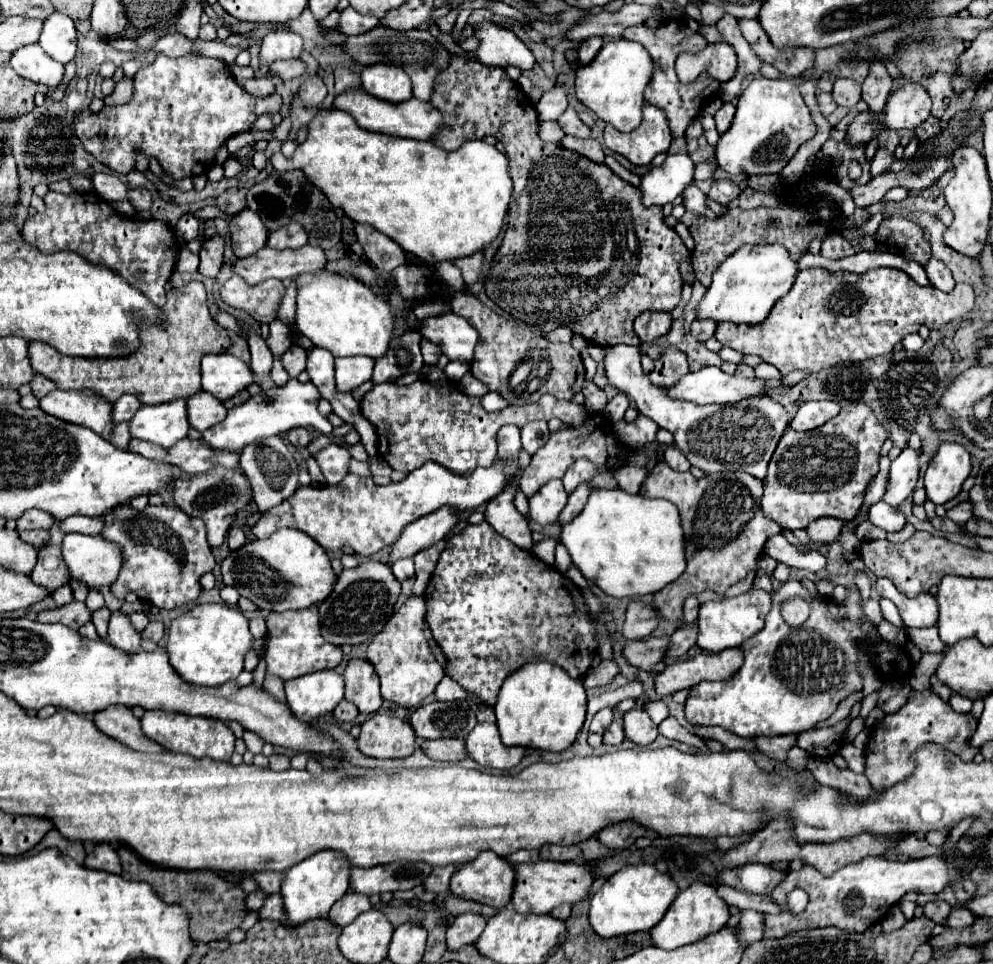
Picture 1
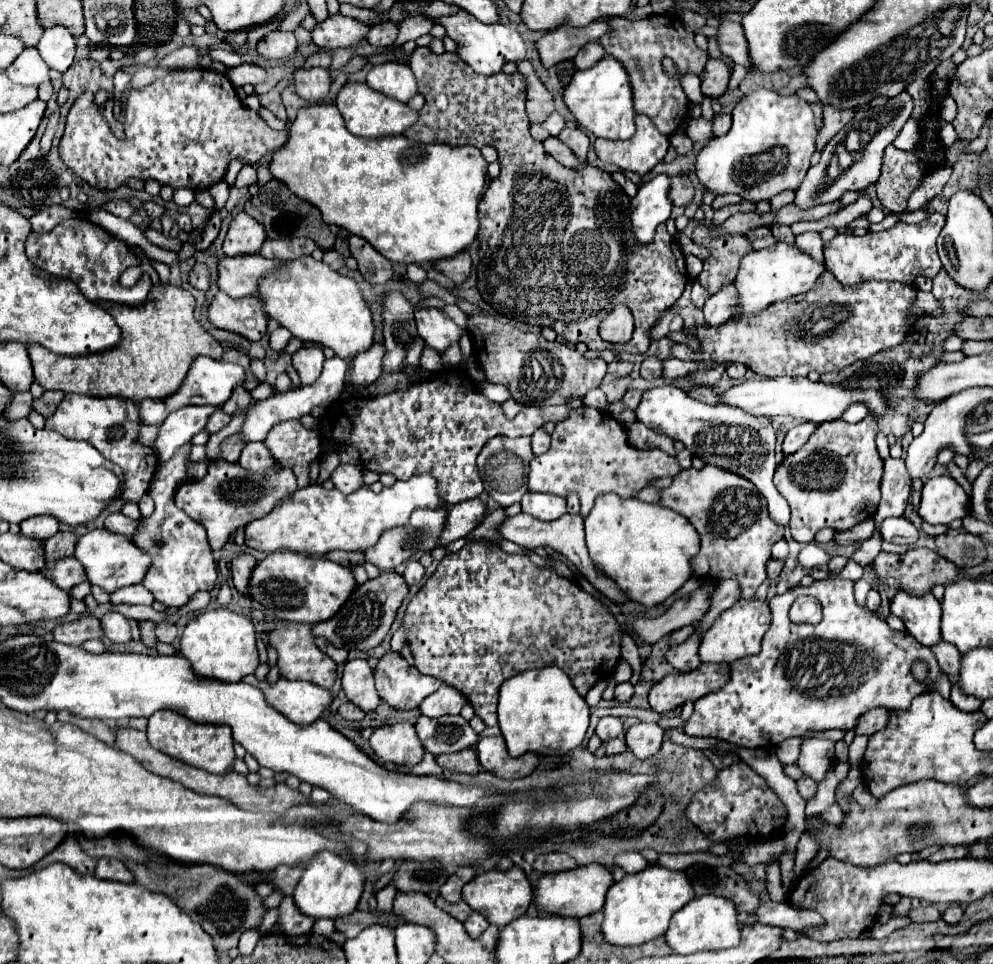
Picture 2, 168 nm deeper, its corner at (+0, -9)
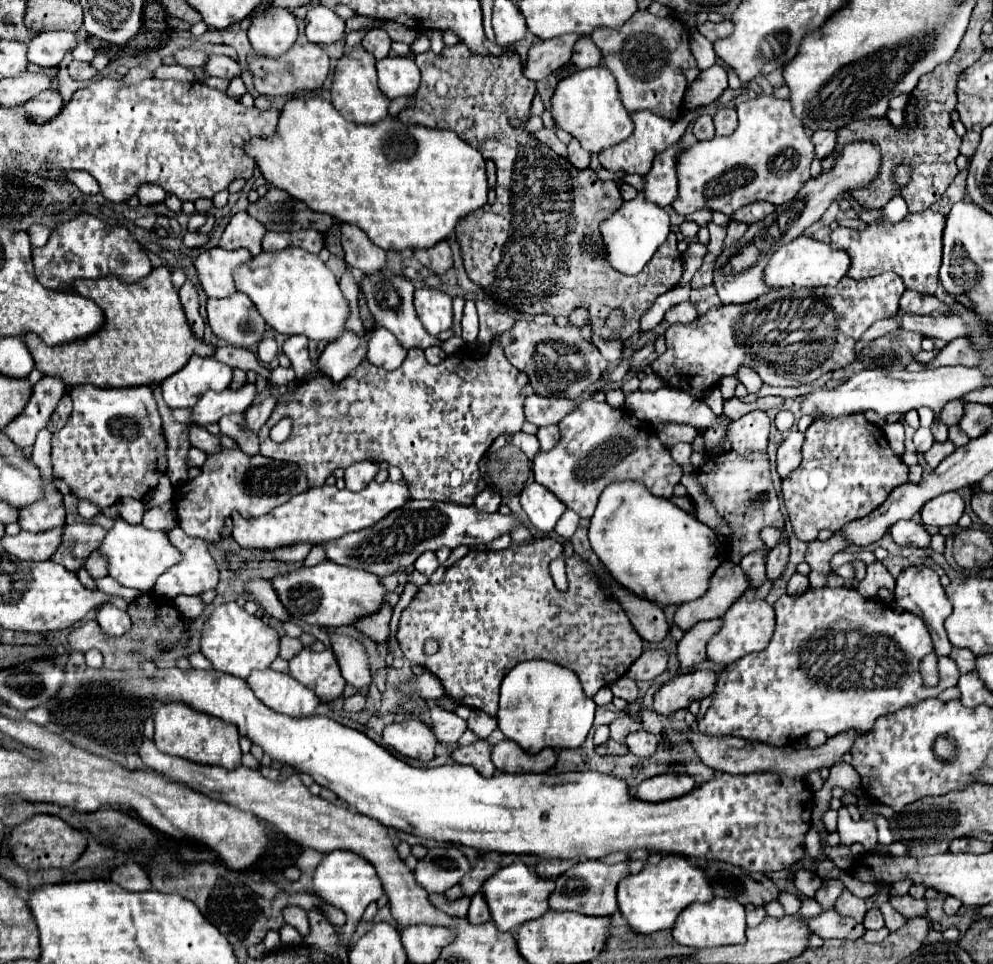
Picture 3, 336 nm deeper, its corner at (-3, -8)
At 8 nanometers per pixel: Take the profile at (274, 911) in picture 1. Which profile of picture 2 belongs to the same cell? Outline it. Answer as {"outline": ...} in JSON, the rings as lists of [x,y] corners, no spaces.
{"outline":[[[286,896],[280,904],[280,926],[284,930],[284,934],[290,934],[290,936],[300,936],[304,932],[310,932],[312,930],[312,924],[314,924],[314,918],[302,914],[294,902],[292,896]]]}

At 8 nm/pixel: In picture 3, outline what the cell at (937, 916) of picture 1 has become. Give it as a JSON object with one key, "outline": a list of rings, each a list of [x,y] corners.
{"outline":[[[905,895],[905,897],[891,897],[891,905],[905,917],[905,919],[911,919],[911,917],[919,917],[919,915],[925,915],[927,913],[927,903],[925,899],[913,899],[911,895]]]}

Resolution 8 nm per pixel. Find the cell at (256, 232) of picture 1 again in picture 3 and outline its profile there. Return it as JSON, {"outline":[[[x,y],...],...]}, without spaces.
{"outline":[[[239,211],[231,217],[229,225],[225,227],[219,247],[229,249],[229,251],[245,247],[253,255],[259,255],[261,253],[261,239],[263,239],[265,231],[267,229],[257,219],[253,219],[247,211]]]}

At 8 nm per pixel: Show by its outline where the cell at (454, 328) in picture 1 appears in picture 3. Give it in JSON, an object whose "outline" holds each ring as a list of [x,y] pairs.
{"outline":[[[417,289],[415,291],[415,311],[421,319],[425,331],[433,337],[447,331],[453,325],[451,297],[437,289]]]}

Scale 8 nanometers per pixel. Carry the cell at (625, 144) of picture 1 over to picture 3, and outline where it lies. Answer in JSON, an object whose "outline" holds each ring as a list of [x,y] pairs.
{"outline":[[[641,111],[641,113],[633,113],[631,115],[635,121],[635,131],[629,139],[603,149],[599,153],[599,161],[605,169],[609,171],[627,171],[627,173],[637,173],[637,175],[647,175],[651,169],[651,163],[655,159],[655,155],[659,155],[663,149],[667,149],[669,145],[677,143],[681,139],[681,135],[685,133],[685,123],[691,121],[691,117],[683,115],[677,121],[667,121],[663,117],[653,115],[651,111]]]}

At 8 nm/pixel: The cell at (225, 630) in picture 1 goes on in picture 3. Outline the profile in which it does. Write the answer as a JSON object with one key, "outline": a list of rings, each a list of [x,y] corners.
{"outline":[[[225,603],[205,621],[199,649],[211,661],[213,669],[247,679],[253,669],[267,669],[273,663],[279,655],[279,637],[271,625],[265,625],[259,617],[249,615],[237,603]]]}

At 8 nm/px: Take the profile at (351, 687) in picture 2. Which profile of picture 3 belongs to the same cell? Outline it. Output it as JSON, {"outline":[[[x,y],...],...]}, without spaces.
{"outline":[[[331,635],[331,643],[341,667],[343,679],[355,689],[369,687],[373,679],[369,673],[369,661],[363,645],[351,637],[341,637],[341,635]]]}

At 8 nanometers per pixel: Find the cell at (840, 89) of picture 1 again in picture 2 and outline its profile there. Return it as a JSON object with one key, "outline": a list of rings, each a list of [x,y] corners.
{"outline":[[[834,106],[824,108],[824,124],[822,128],[818,128],[818,136],[816,136],[816,150],[822,152],[824,146],[852,120],[854,112],[846,112]]]}

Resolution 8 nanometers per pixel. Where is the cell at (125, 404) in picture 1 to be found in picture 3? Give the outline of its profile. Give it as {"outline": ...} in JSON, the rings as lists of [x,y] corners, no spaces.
{"outline":[[[193,355],[189,363],[175,373],[175,377],[165,379],[161,385],[163,401],[171,409],[191,407],[197,397],[207,391],[225,391],[229,389],[233,369],[225,363],[219,363],[215,357]]]}

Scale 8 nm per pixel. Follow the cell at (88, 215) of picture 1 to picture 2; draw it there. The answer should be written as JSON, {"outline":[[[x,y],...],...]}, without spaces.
{"outline":[[[82,218],[62,220],[48,234],[32,232],[26,240],[26,256],[36,268],[52,276],[72,280],[78,286],[78,290],[92,302],[108,300],[108,302],[138,306],[148,298],[148,292],[152,288],[152,280],[148,274],[142,274],[142,278],[132,288],[122,286],[120,284],[122,272],[130,266],[138,266],[140,258],[136,258],[130,246],[120,242],[116,236],[112,236],[98,224],[92,224]]]}

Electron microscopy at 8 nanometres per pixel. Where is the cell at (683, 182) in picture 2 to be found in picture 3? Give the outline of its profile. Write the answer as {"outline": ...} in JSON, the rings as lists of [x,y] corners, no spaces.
{"outline":[[[677,141],[675,145],[667,147],[663,153],[655,157],[651,171],[645,177],[645,189],[643,189],[647,191],[647,199],[651,199],[651,203],[669,207],[679,195],[677,157],[681,151],[685,151],[685,145],[683,141]]]}

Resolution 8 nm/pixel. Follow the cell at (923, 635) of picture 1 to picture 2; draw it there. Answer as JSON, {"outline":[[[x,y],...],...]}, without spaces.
{"outline":[[[942,640],[942,642],[938,642],[936,646],[932,646],[932,652],[936,654],[940,668],[942,668],[948,676],[956,676],[956,674],[958,674],[962,654],[958,652],[958,648],[956,648],[954,644],[948,644],[948,642]]]}

